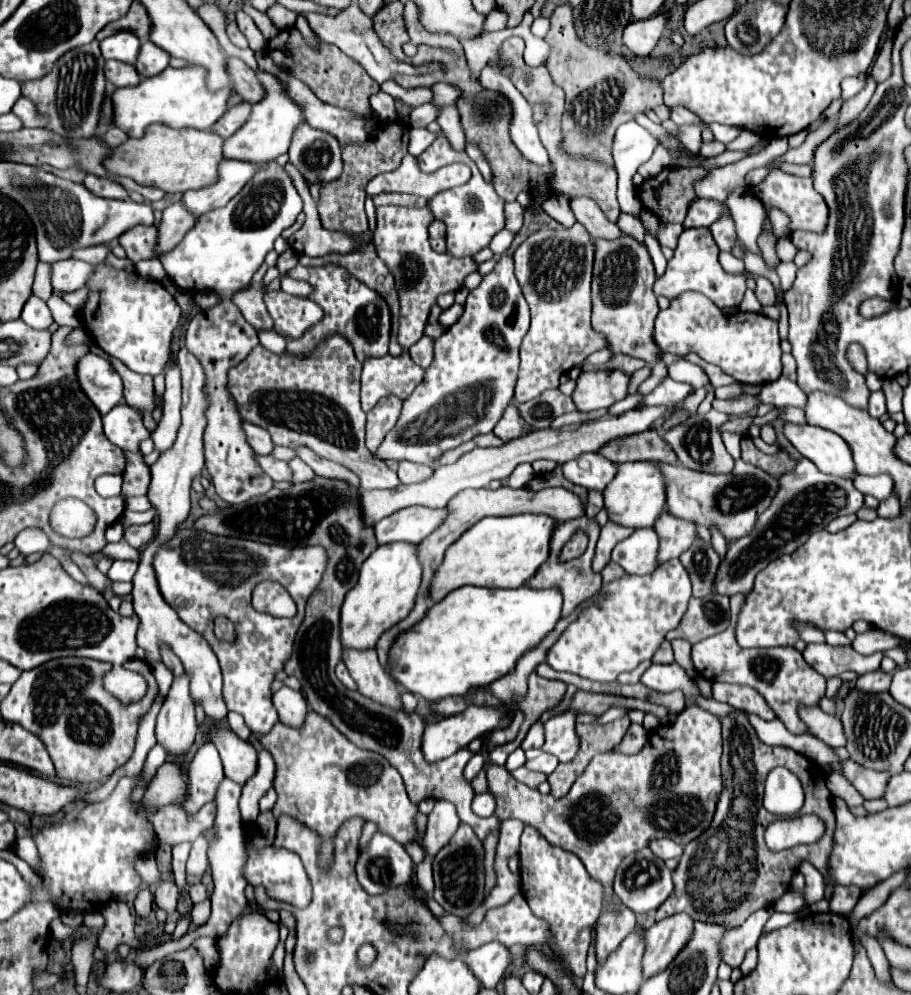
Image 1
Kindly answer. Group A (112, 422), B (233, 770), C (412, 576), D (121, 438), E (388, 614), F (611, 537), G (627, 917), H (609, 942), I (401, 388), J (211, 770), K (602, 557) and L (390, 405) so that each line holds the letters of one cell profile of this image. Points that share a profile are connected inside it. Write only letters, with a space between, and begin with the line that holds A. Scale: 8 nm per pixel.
A D
B
C E
F K
G H
I
J
L

